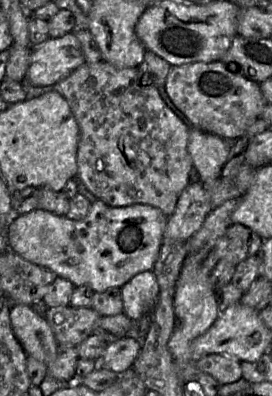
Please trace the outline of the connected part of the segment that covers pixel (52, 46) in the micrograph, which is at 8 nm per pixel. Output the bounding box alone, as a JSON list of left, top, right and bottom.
[26,32,85,86]

